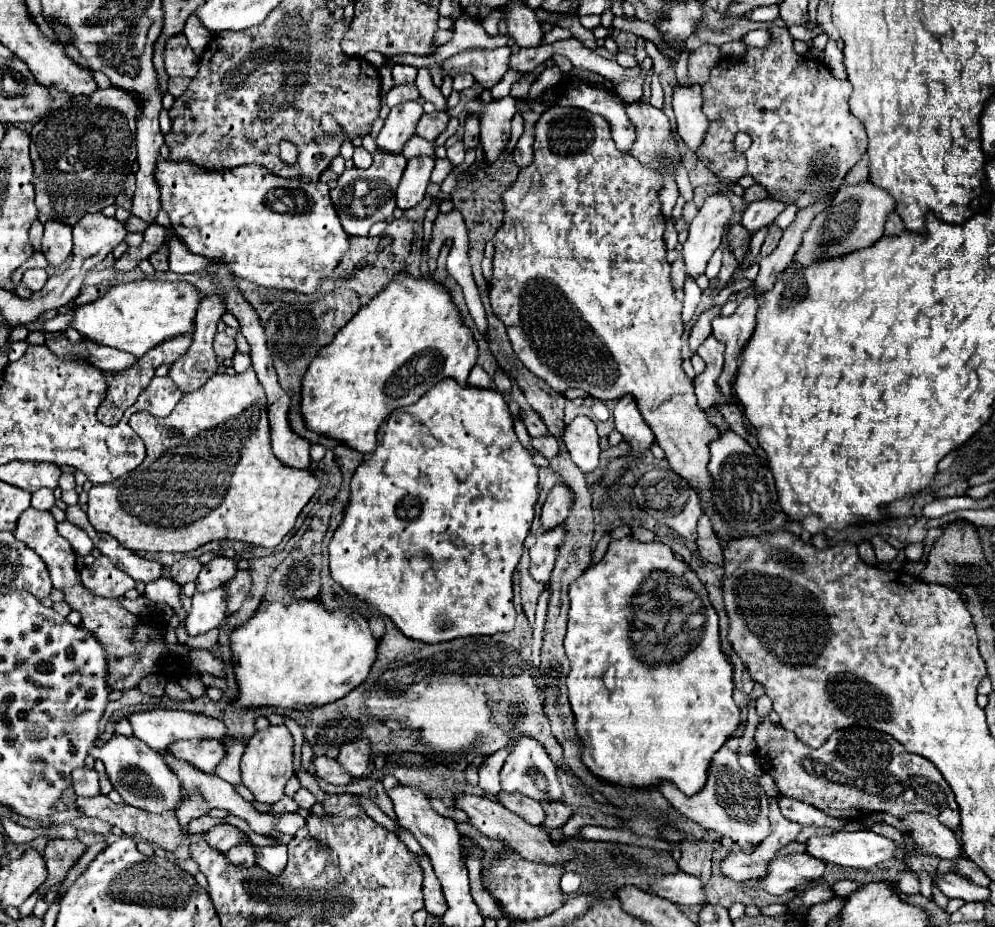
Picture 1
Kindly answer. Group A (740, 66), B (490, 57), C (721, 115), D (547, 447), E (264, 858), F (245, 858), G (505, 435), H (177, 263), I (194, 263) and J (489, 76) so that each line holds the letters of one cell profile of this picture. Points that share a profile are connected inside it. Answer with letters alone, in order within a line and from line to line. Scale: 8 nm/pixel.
A C
B J
D
E
F
G
H I

